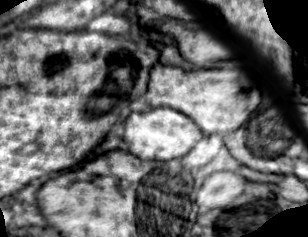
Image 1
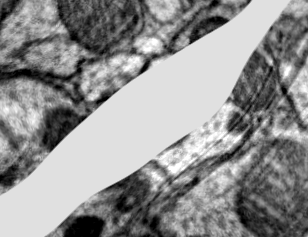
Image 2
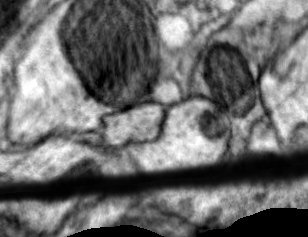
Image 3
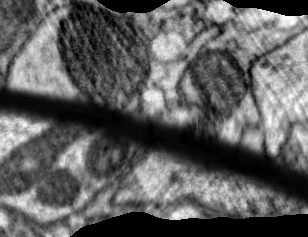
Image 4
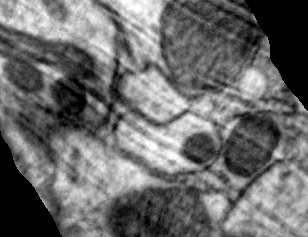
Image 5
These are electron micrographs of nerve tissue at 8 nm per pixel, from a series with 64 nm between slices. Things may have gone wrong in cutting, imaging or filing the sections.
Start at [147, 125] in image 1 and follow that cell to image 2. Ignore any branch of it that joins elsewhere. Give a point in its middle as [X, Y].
[114, 77]

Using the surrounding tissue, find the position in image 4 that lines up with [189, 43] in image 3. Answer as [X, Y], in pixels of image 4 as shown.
[180, 55]

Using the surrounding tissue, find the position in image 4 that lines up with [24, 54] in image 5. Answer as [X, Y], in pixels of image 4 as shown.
[37, 165]

